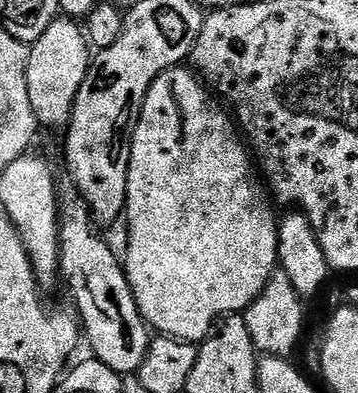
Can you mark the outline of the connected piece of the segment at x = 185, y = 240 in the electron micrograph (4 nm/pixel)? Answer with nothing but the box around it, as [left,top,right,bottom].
[123,67,279,343]

